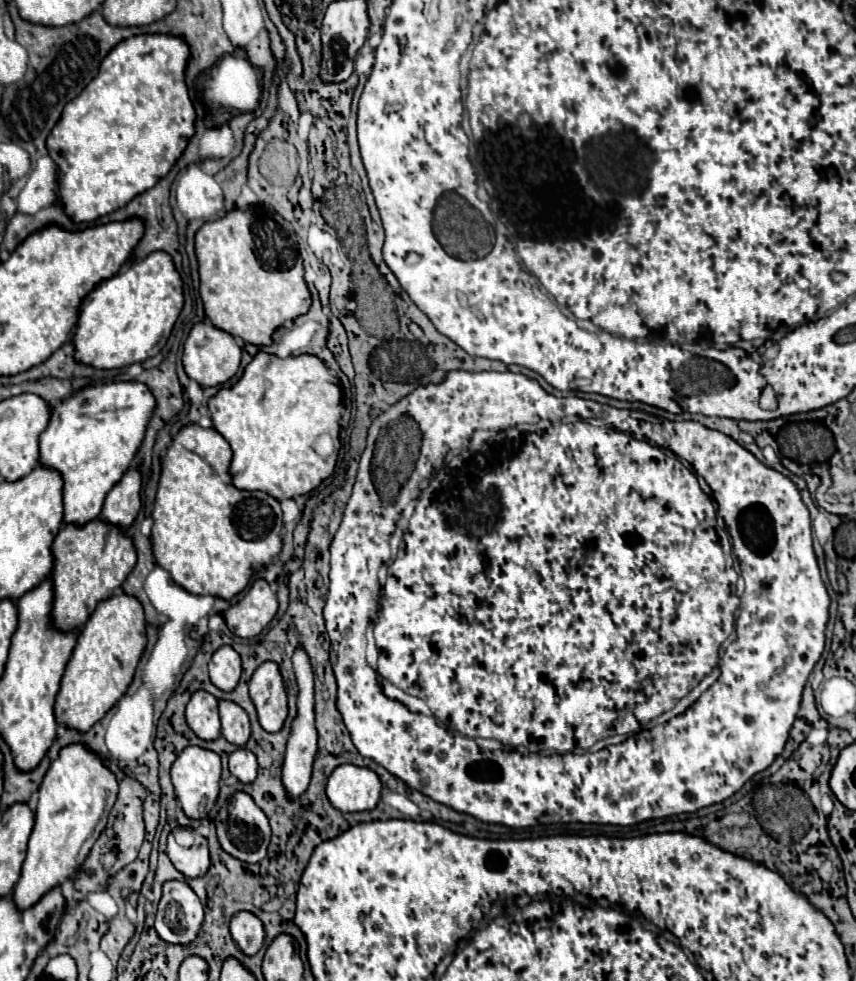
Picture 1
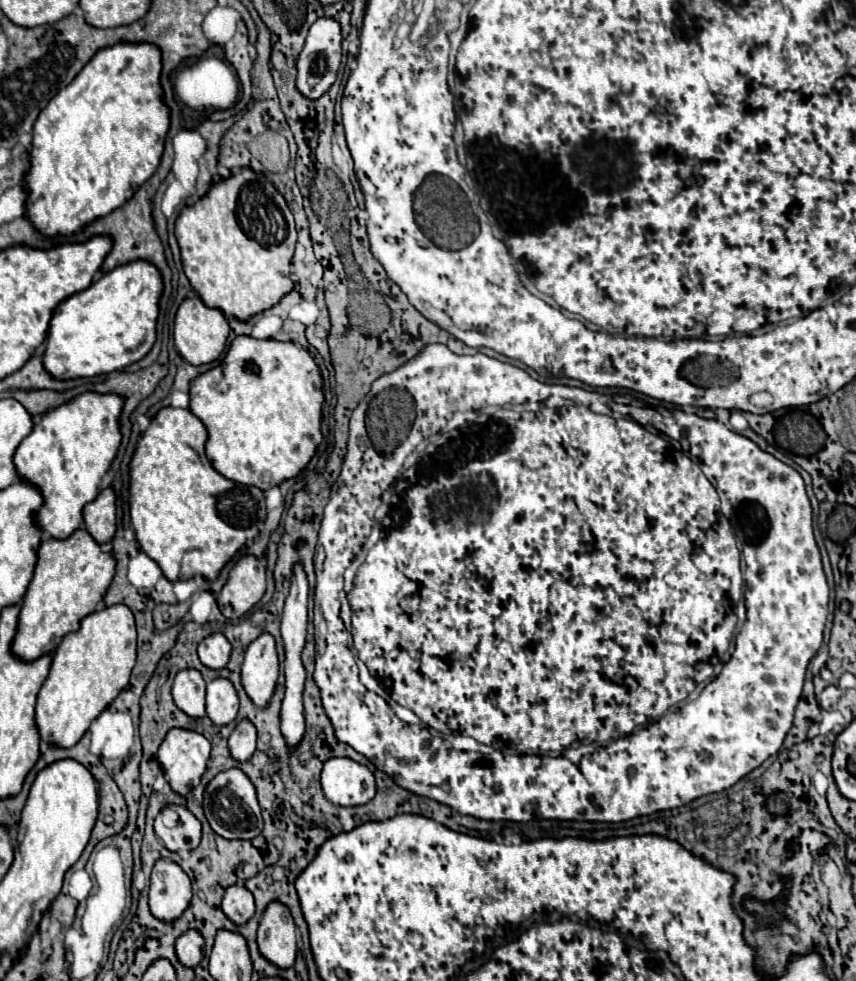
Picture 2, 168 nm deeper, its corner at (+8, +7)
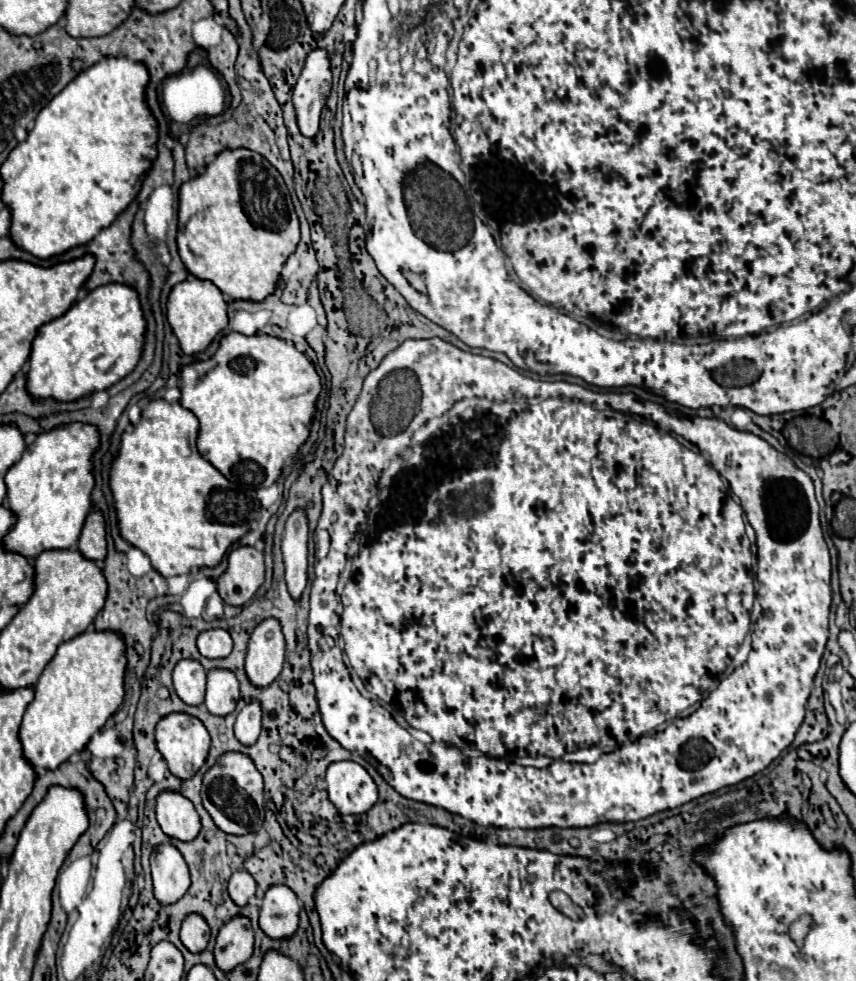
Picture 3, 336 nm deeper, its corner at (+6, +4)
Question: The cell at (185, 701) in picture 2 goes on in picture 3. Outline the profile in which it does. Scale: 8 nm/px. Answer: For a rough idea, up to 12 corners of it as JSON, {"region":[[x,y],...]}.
{"region":[[180,660],[172,672],[176,694],[190,706],[204,702],[206,670]]}

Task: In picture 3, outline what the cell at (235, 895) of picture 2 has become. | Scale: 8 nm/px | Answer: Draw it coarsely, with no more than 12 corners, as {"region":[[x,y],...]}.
{"region":[[236,870],[228,892],[238,906],[254,896],[256,882],[250,872]]}

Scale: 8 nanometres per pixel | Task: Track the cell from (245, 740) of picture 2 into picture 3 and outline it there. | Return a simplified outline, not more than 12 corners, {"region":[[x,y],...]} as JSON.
{"region":[[256,700],[238,712],[236,738],[246,746],[260,736],[262,720]]}

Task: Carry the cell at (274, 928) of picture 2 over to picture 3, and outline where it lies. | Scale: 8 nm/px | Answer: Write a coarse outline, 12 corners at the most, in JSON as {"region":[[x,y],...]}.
{"region":[[270,886],[260,904],[260,928],[288,938],[298,928],[298,896]]}

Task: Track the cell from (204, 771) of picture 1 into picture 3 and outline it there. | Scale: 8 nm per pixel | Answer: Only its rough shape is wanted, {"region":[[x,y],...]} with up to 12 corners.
{"region":[[196,716],[156,724],[170,772],[186,780],[206,762],[210,734]]}

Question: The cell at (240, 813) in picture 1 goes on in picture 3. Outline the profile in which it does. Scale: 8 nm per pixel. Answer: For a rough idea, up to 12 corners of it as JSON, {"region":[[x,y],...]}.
{"region":[[226,752],[202,778],[202,802],[226,834],[264,822],[262,774]]}

